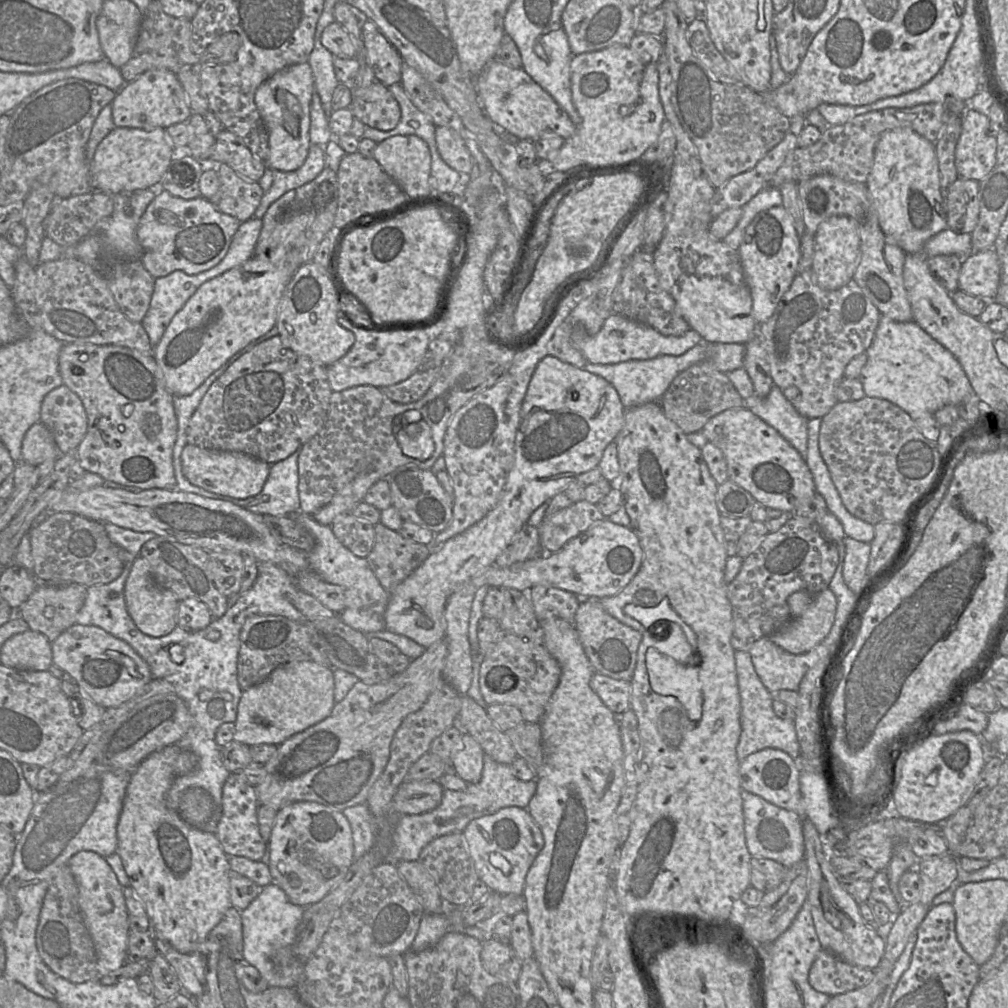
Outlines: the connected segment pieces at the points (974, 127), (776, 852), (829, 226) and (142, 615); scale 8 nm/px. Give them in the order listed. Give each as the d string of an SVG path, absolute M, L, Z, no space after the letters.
M968 108L955 148L955 167L959 177L981 180L997 164L997 133L990 129L987 115Z
M741 790L745 840L752 857L769 858L792 867L804 857L802 819L793 811L780 808L758 795Z
M845 215L824 220L814 234L812 273L816 284L825 290L837 290L852 278L860 257L858 222Z
M137 556L132 564L124 586L126 609L138 629L146 635L161 637L169 634L177 626L180 600L171 591L160 586L151 573L149 562Z

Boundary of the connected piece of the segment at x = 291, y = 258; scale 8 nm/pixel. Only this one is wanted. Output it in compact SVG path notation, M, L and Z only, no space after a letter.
M327 166L313 181L283 195L269 207L262 219L255 256L284 264L294 274L302 265L313 261L321 242L334 227L338 196L337 174Z

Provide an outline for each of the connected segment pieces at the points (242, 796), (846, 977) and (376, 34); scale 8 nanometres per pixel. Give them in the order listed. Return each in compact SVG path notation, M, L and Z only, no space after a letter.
M232 772L222 788L222 816L216 830L224 852L228 857L241 856L253 861L266 860L268 843L260 834L257 811L258 800L255 787L248 784L241 772Z
M826 950L819 952L808 974L811 987L829 996L859 989L873 978L873 970L850 965Z
M365 18L362 38L366 51L366 62L373 70L376 80L386 86L400 84L403 60L377 25Z

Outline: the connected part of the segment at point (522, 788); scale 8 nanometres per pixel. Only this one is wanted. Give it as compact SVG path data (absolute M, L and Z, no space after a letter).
M484 754L482 775L478 783L470 783L460 791L444 789L441 803L434 810L417 815L404 814L397 818L391 834L391 849L387 861L416 861L428 843L440 836L462 833L474 819L494 814L506 807L527 809L536 787L536 779L519 780L509 765L498 763Z

